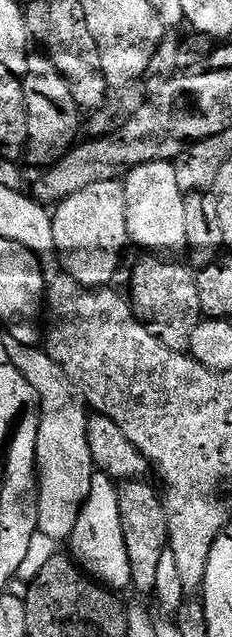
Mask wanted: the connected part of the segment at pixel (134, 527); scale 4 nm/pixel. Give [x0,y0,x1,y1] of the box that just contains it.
[118,480,169,595]

